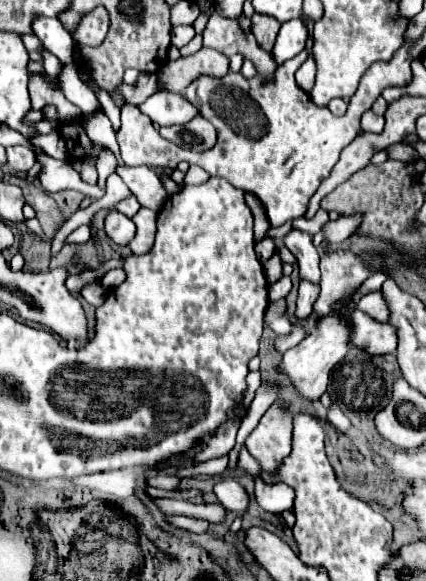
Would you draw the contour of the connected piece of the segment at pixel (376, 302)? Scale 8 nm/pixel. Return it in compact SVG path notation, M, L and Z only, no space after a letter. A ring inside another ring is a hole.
M379 291L367 293L367 295L359 301L357 309L363 311L363 313L367 313L371 319L375 319L375 321L379 321L379 323L385 323L387 317L389 317L389 309L385 307L385 301L381 299L381 293L379 293Z

